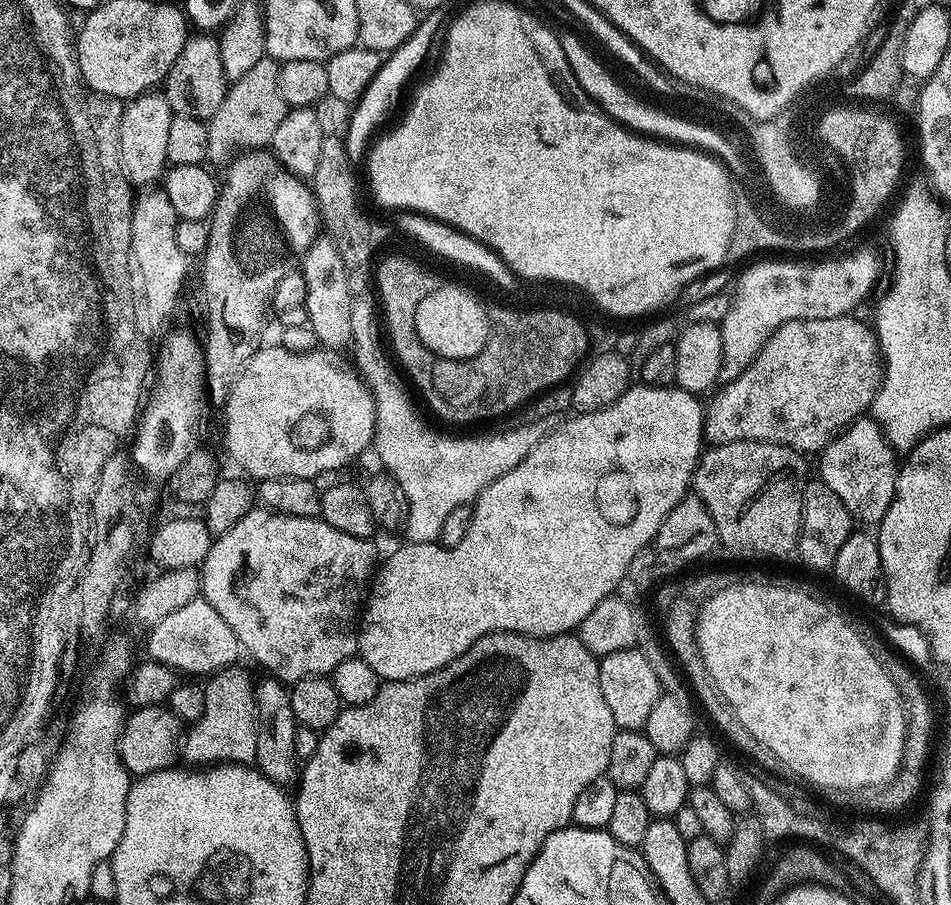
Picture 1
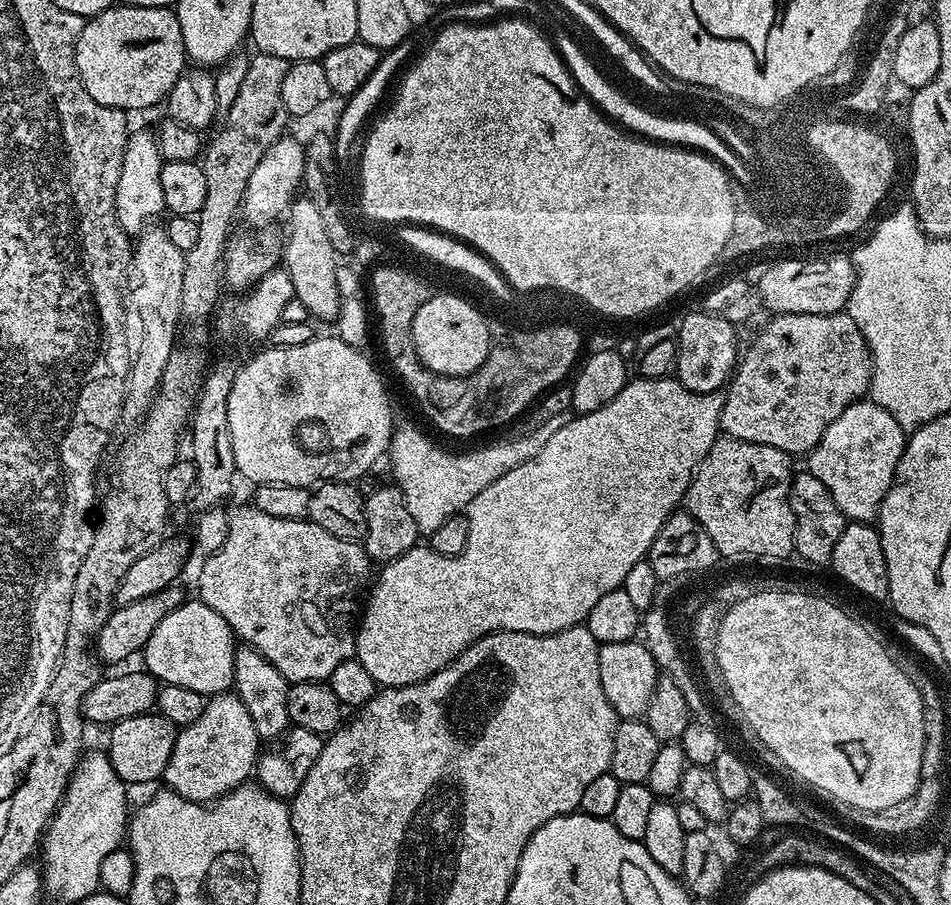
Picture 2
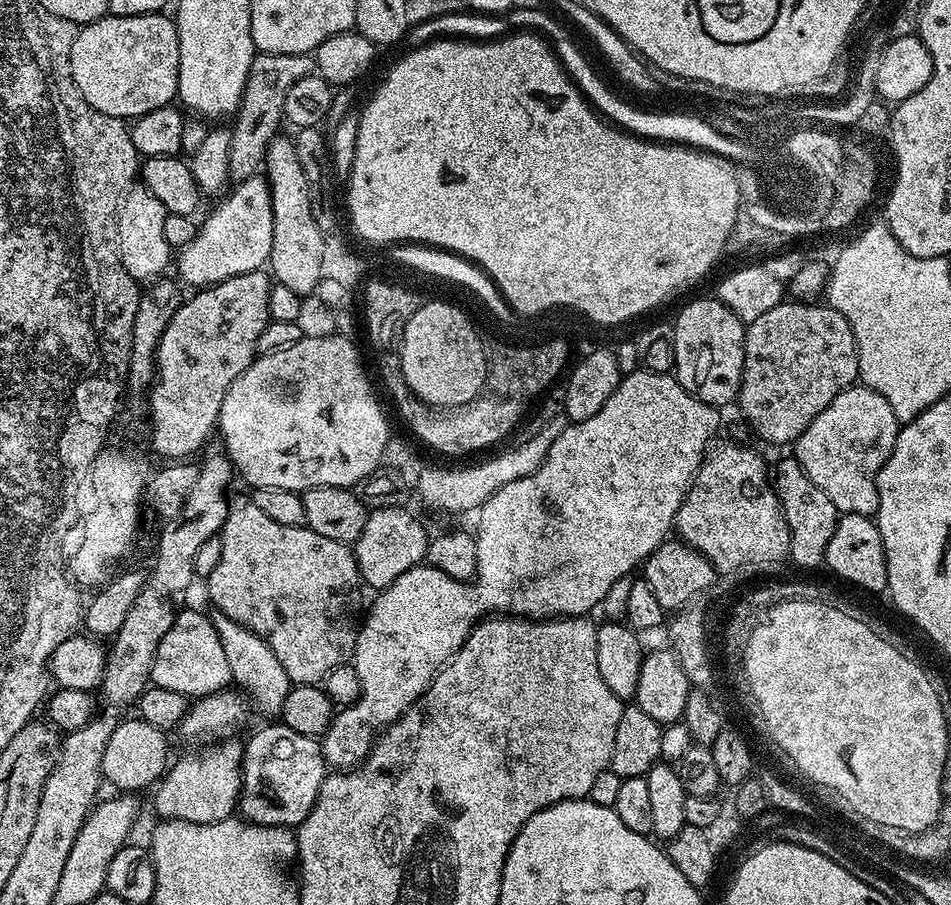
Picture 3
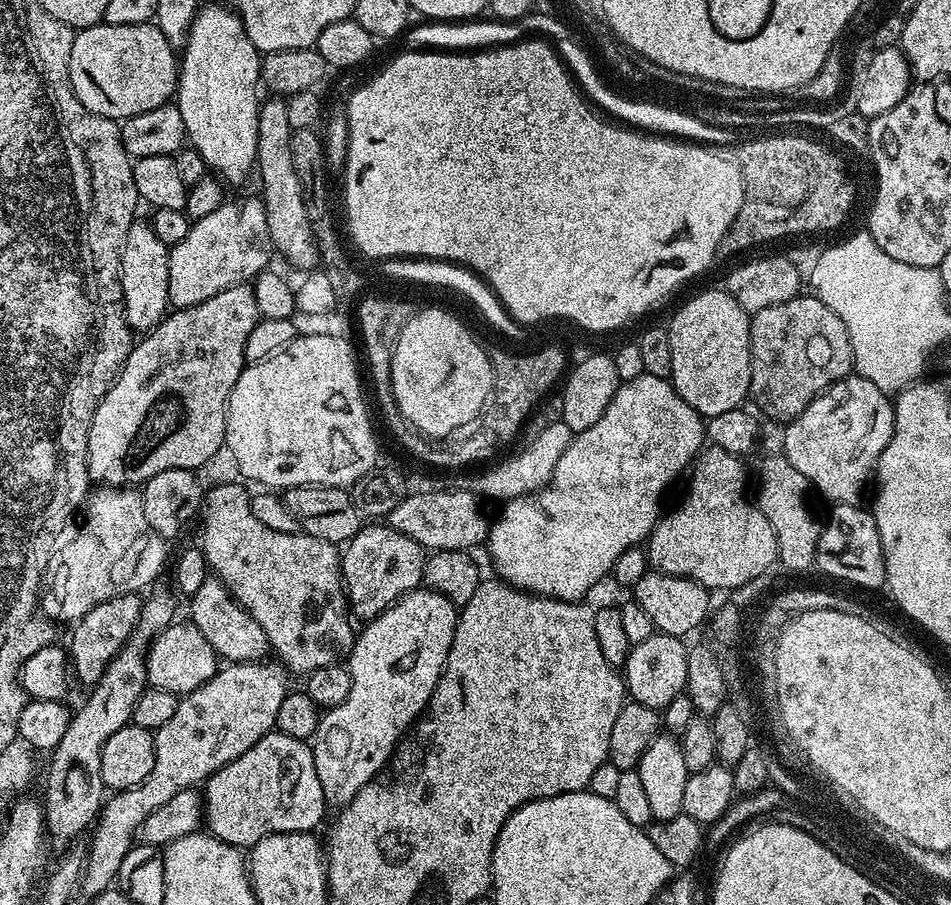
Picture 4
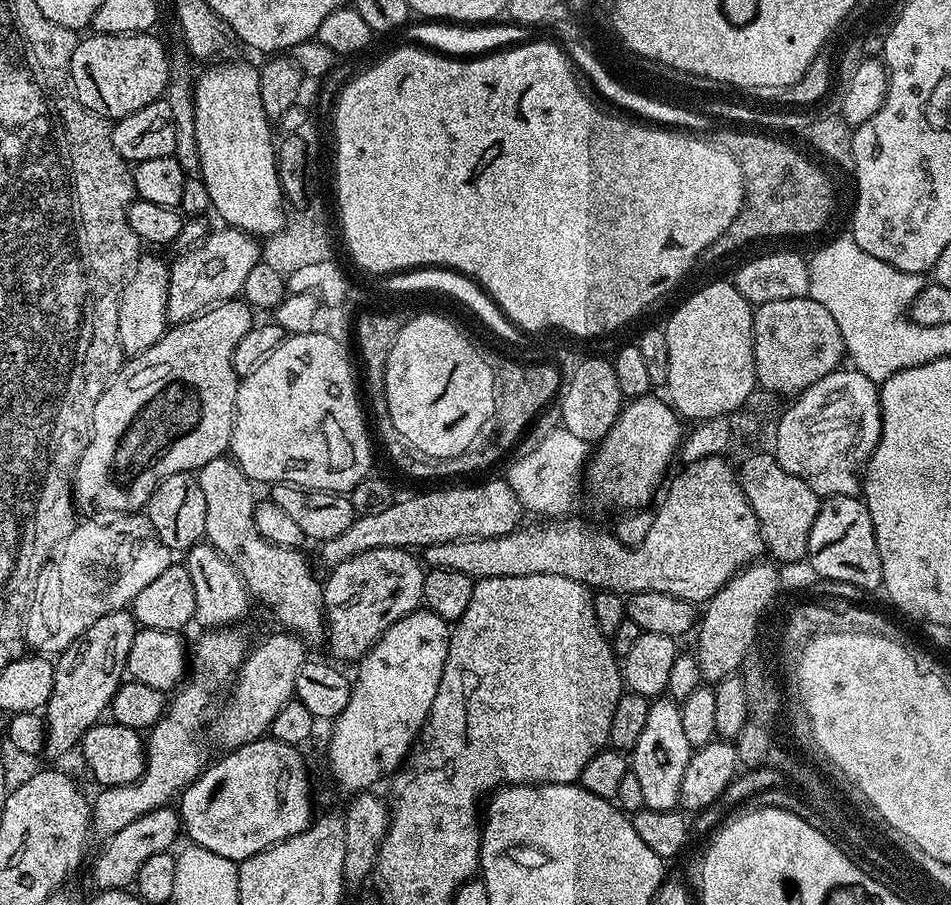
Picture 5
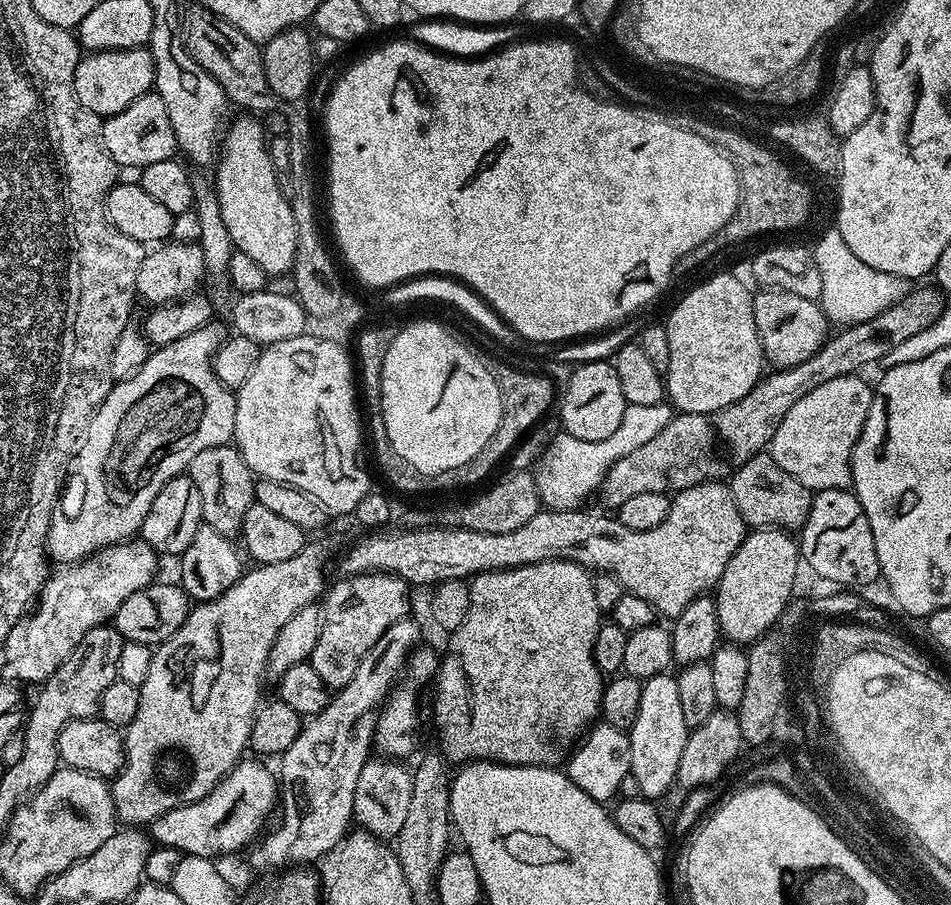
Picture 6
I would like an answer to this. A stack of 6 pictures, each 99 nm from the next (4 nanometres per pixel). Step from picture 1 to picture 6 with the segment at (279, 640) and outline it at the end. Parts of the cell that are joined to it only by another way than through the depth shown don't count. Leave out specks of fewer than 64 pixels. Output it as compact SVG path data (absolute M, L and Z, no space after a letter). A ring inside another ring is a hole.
M231 443L202 450L198 458L188 467L187 475L198 486L202 494L202 514L204 523L214 526L223 536L232 538L237 535L246 518L246 510L254 503L256 480L254 473L246 466L240 449Z

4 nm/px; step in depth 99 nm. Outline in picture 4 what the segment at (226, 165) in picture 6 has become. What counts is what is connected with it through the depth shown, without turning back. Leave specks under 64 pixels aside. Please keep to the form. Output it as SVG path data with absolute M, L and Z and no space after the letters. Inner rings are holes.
M205 3L197 11L190 26L188 41L184 43L182 57L178 62L178 83L174 103L182 114L184 135L187 143L201 155L207 167L225 185L240 184L248 175L253 175L257 167L256 147L258 146L258 114L262 96L256 93L261 87L260 66L262 54L250 42L240 15L235 10L220 4ZM240 116L248 116L248 128L240 121Z

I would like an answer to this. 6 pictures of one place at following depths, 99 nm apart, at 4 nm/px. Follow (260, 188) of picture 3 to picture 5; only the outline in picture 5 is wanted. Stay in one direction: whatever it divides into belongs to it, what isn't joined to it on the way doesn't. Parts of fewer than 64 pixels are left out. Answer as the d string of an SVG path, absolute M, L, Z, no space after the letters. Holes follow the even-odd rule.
M220 226L220 229L210 231L201 243L180 254L182 256L176 261L171 261L166 298L169 325L181 324L199 316L215 304L225 304L228 300L237 299L244 291L244 283L250 270L261 263L261 249L261 241L249 232Z

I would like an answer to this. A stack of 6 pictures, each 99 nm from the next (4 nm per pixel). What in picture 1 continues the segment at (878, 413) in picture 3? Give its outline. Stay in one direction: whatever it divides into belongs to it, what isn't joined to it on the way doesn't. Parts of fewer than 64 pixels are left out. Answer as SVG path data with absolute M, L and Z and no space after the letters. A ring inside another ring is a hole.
M861 418L844 429L840 435L830 441L819 453L820 472L818 479L838 498L842 498L842 506L850 510L850 514L860 523L879 525L880 519L890 510L896 498L896 477L898 475L897 453L894 451L884 431L878 427L875 420Z

